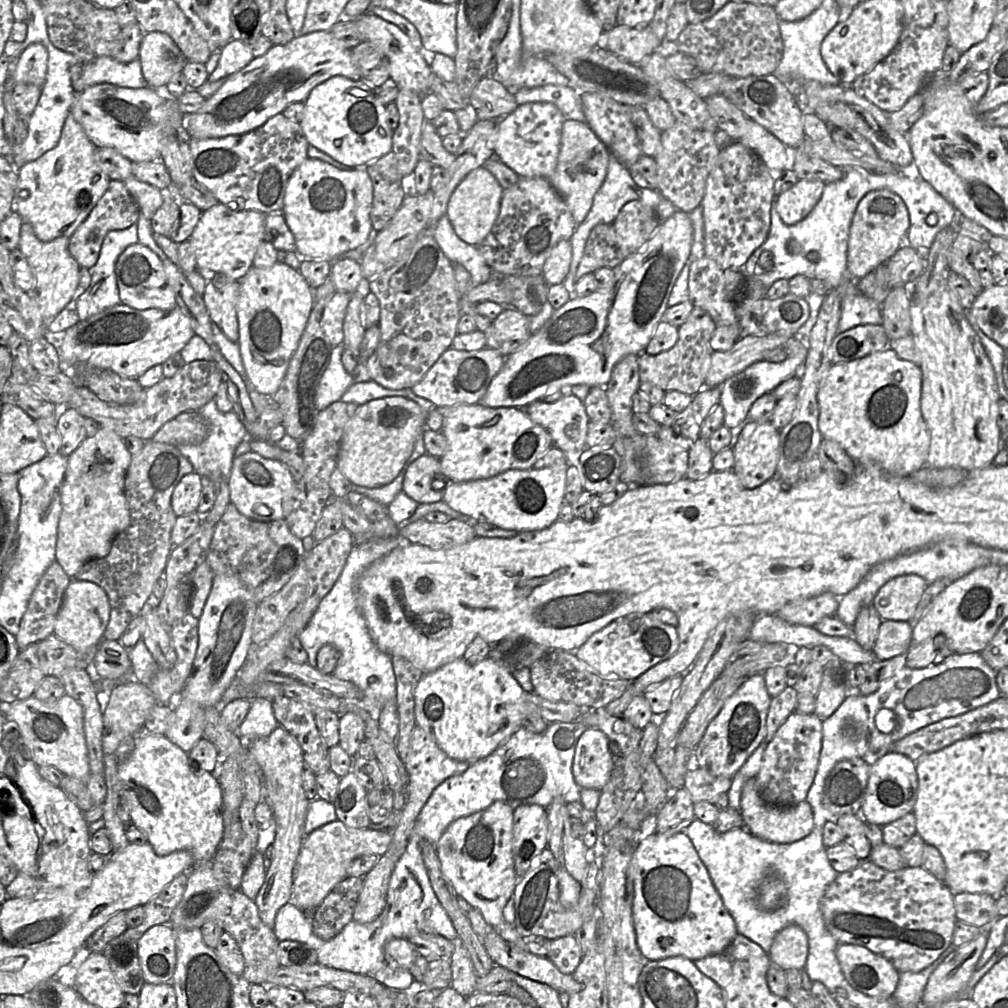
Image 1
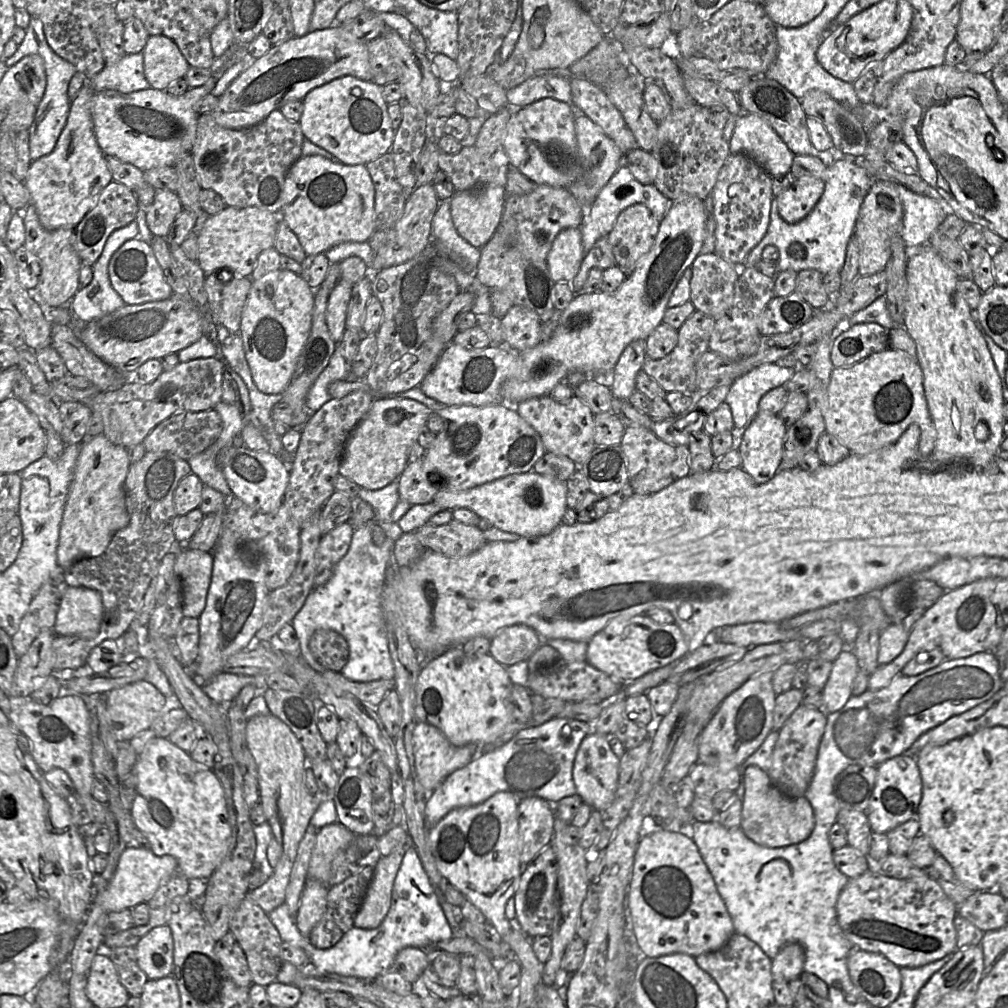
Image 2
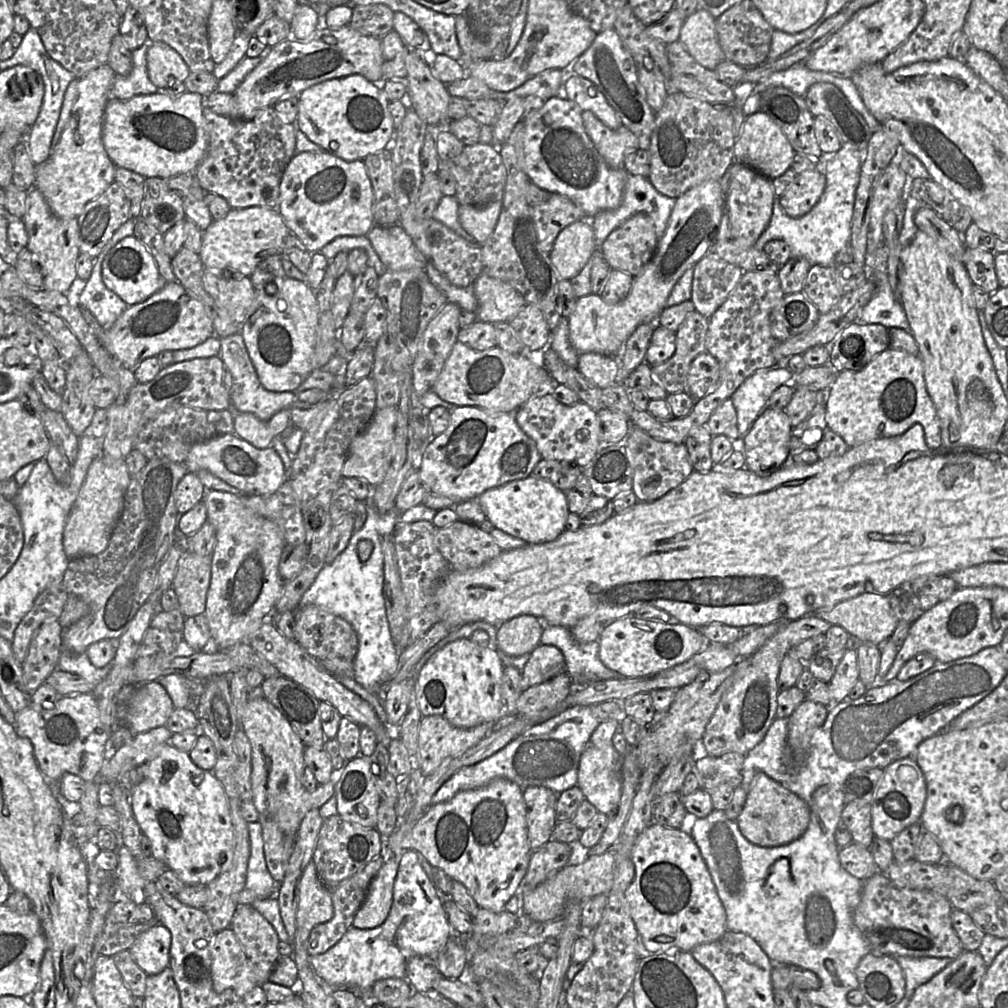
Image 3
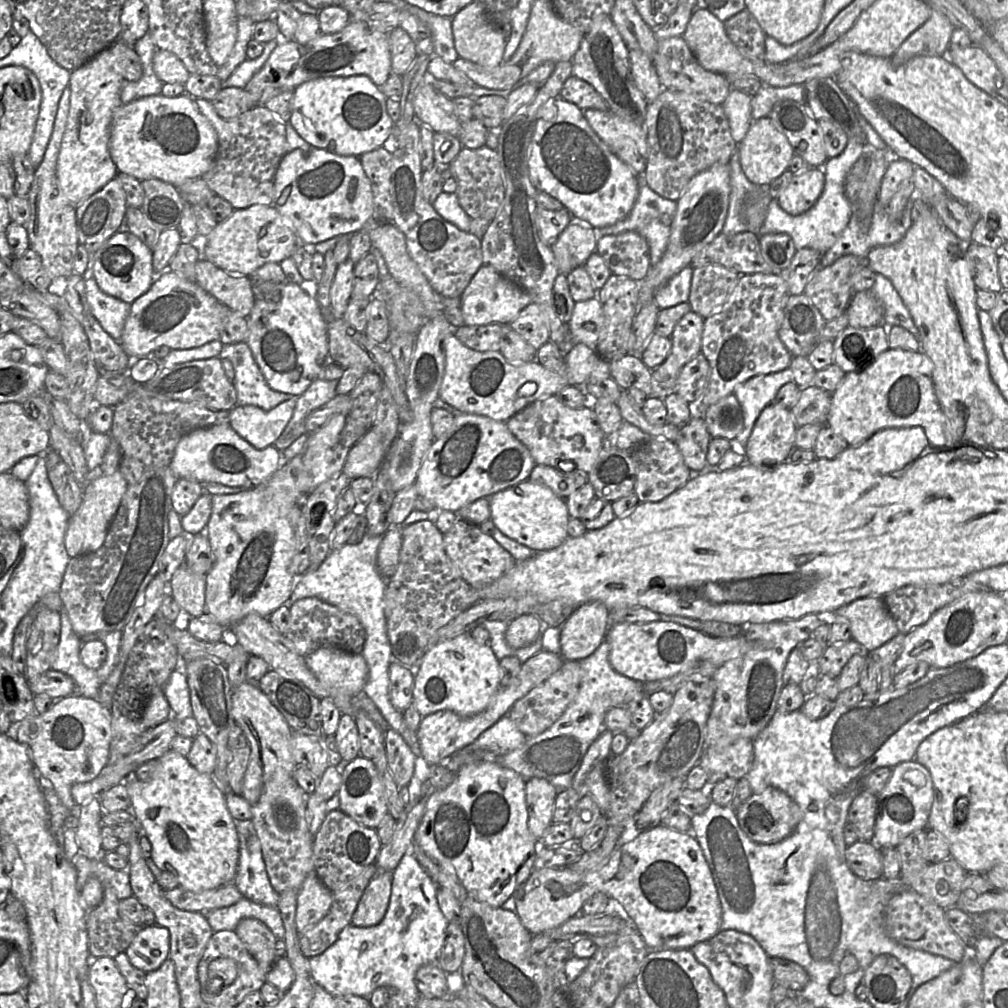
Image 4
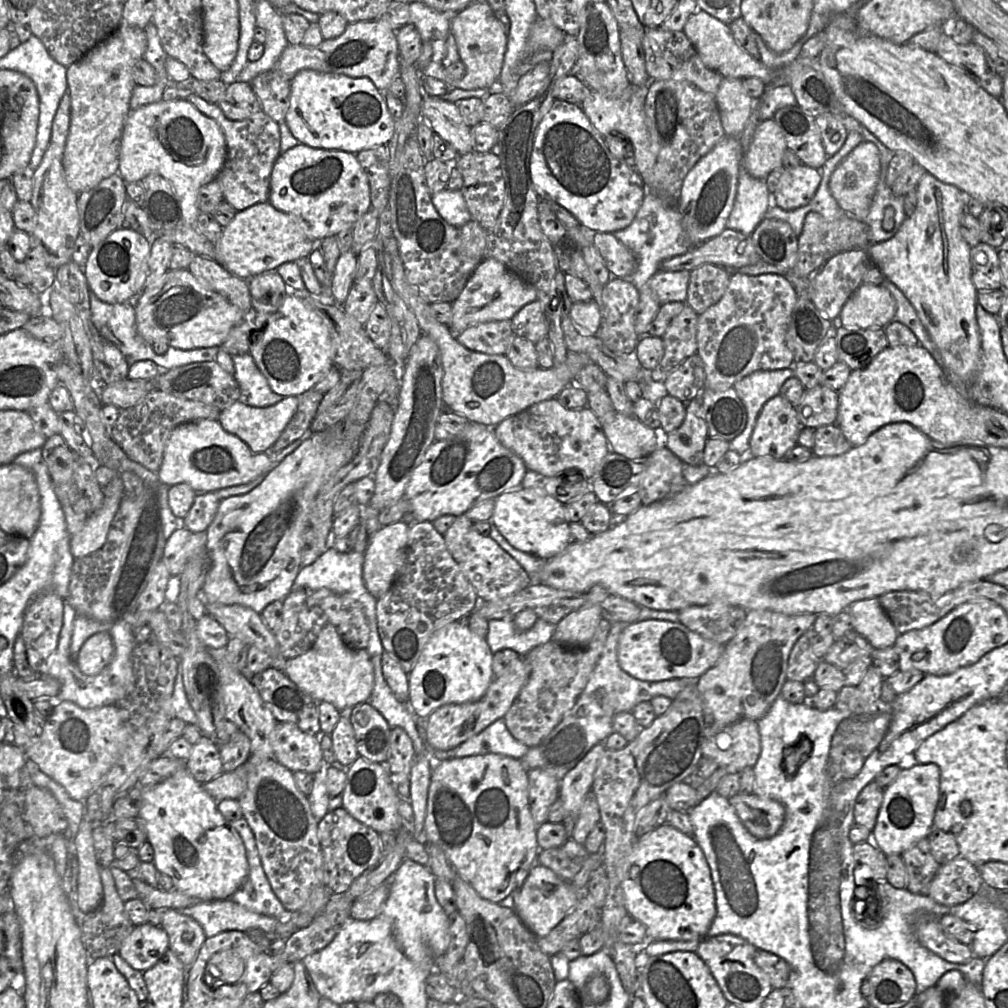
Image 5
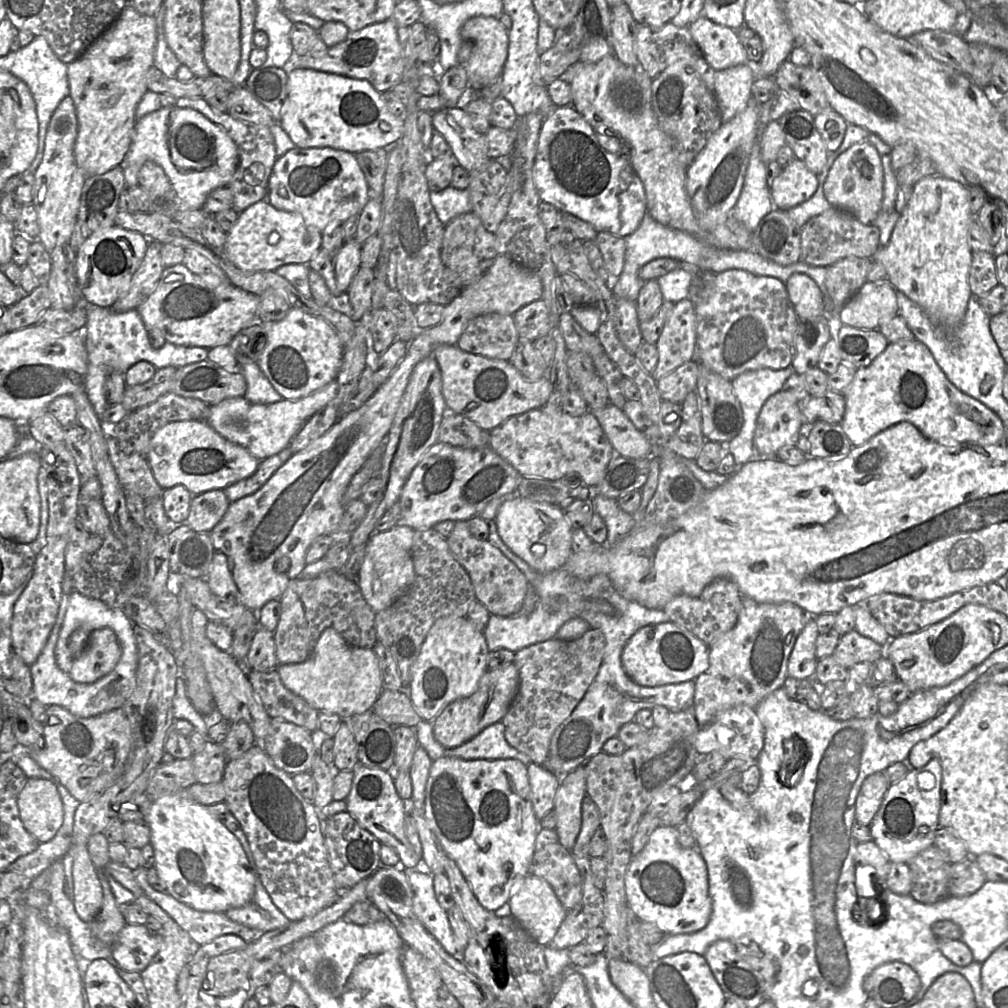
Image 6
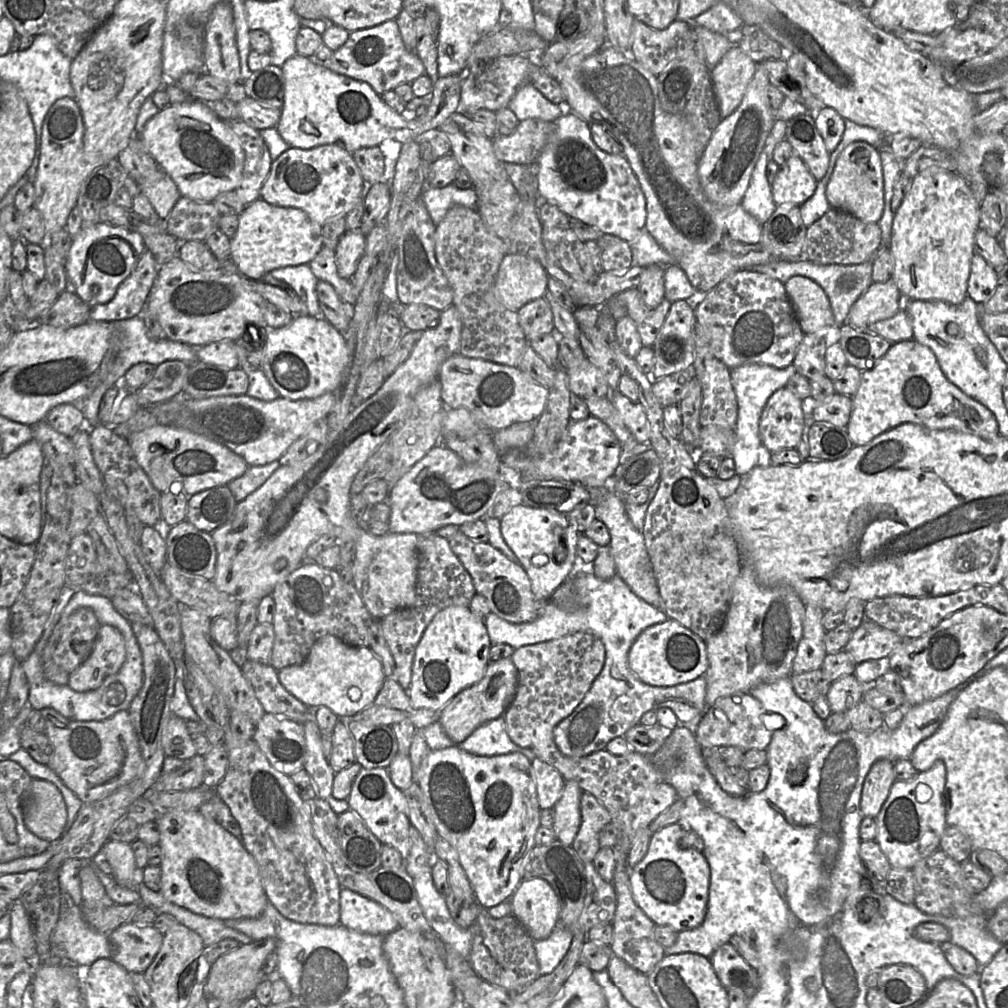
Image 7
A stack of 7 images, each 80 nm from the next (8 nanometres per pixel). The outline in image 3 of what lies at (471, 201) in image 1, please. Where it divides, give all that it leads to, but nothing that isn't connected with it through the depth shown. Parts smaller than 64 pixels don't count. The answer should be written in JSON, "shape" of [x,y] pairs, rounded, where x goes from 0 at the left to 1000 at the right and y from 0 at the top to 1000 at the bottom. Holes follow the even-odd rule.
{"shape":[[[498,199],[481,205],[456,203],[455,220],[474,242],[479,242],[489,231],[498,207]]]}

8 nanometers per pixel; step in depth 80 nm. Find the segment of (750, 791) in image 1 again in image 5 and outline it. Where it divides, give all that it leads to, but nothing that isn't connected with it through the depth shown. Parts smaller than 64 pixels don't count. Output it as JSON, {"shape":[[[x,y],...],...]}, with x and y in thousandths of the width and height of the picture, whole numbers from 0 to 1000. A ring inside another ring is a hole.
{"shape":[[[732,786],[723,792],[740,822],[752,832],[770,828],[779,813],[779,800],[772,794]]]}

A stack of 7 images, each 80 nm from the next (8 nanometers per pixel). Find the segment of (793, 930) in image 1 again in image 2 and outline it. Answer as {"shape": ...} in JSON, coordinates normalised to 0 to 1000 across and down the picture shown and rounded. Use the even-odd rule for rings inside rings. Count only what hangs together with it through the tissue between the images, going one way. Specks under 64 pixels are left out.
{"shape":[[[791,935],[779,937],[766,951],[767,972],[777,972],[783,974],[793,970],[798,963],[799,942]]]}

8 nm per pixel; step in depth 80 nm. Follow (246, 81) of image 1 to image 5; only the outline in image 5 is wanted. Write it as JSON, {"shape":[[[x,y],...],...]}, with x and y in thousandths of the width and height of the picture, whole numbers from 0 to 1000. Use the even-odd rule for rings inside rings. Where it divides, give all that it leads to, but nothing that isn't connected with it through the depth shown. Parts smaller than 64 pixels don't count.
{"shape":[[[375,20],[345,23],[336,37],[321,39],[313,47],[287,44],[280,52],[273,68],[287,77],[299,69],[341,73],[350,77],[364,76],[374,88],[383,91],[390,78],[397,74],[393,31]]]}

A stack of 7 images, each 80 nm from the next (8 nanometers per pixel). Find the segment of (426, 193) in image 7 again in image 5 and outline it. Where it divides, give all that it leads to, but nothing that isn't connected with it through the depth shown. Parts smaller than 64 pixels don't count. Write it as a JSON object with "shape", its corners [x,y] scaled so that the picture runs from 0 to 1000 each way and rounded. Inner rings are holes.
{"shape":[[[440,188],[429,193],[429,201],[435,212],[446,223],[453,226],[468,217],[456,188]]]}

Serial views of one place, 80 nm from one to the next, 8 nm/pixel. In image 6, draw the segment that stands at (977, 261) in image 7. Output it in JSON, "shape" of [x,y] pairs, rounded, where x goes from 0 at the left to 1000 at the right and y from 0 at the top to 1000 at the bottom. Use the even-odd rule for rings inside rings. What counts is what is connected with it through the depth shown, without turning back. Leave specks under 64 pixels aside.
{"shape":[[[966,249],[960,274],[964,294],[972,296],[991,282],[987,255],[984,251]]]}

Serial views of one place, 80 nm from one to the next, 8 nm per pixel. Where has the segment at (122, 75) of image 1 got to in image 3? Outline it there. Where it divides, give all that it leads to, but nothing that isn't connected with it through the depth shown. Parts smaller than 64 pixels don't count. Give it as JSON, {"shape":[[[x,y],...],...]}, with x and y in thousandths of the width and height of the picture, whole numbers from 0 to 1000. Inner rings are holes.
{"shape":[[[149,41],[131,51],[132,67],[127,75],[116,74],[110,87],[110,96],[117,99],[128,99],[136,94],[148,94],[157,91],[149,80],[146,71],[146,50]]]}

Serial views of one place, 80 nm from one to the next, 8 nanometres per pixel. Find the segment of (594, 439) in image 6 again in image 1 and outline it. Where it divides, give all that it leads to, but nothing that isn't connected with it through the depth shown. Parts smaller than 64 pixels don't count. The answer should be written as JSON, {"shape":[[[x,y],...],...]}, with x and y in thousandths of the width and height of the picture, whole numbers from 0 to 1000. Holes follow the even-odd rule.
{"shape":[[[562,391],[550,400],[531,398],[521,405],[522,411],[532,421],[541,425],[549,441],[562,452],[577,448],[585,416],[577,398],[568,391]]]}

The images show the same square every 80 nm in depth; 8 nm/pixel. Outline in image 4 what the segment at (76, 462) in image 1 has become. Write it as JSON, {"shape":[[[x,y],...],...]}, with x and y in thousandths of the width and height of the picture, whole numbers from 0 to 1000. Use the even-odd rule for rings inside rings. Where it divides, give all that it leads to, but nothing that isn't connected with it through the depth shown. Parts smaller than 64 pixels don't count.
{"shape":[[[118,466],[111,471],[96,472],[82,483],[81,500],[68,514],[64,531],[64,544],[70,554],[93,548],[102,541],[108,521],[126,484],[126,477]]]}

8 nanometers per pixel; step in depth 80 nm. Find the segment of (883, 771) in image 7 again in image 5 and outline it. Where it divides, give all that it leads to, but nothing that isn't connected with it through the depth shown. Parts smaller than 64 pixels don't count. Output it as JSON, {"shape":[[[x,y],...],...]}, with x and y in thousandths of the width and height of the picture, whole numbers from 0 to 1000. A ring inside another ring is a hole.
{"shape":[[[864,775],[849,792],[847,815],[858,819],[864,825],[868,820],[870,809],[876,795],[877,783],[868,775]]]}

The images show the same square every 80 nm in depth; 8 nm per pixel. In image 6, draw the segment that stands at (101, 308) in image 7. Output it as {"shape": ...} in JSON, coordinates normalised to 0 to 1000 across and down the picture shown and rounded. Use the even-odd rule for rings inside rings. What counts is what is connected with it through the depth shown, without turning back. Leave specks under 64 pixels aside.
{"shape":[[[149,238],[144,254],[134,270],[128,288],[109,305],[115,311],[136,306],[153,290],[164,265],[160,256],[161,242]]]}

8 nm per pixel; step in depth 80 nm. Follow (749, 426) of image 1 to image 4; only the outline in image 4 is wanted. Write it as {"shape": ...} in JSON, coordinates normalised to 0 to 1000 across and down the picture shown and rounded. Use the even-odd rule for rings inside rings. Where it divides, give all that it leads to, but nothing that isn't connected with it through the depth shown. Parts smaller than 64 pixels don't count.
{"shape":[[[768,400],[760,403],[739,442],[740,458],[753,464],[765,464],[782,457],[789,445],[790,426],[784,406]]]}

